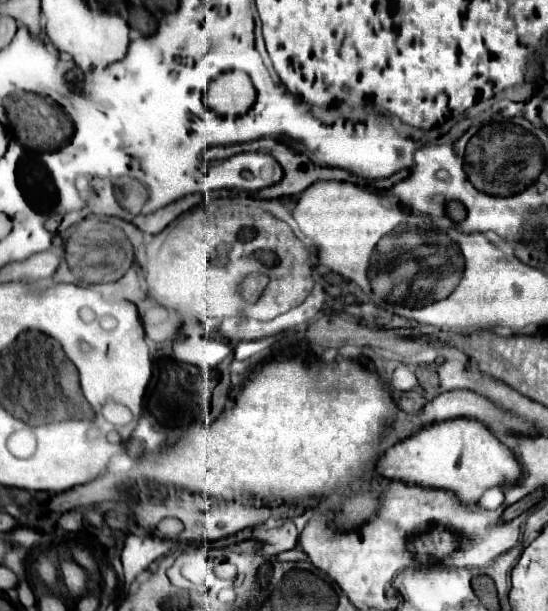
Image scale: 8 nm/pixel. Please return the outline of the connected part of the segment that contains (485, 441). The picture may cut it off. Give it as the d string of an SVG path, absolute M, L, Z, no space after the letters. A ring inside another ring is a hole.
M455 418L423 426L413 436L389 446L379 458L377 470L389 480L449 490L463 504L477 504L485 490L517 484L523 476L523 466L519 466L515 454L499 442L483 422L471 418Z

